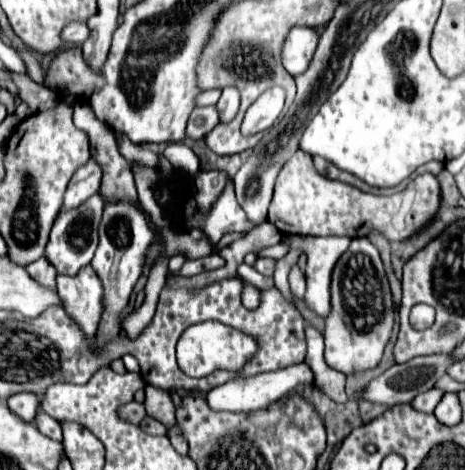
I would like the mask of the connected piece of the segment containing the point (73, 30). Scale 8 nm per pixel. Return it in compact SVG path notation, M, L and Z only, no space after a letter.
M75 21L63 29L63 41L67 45L81 45L89 37L89 33L91 33L91 29L89 29L87 21Z

